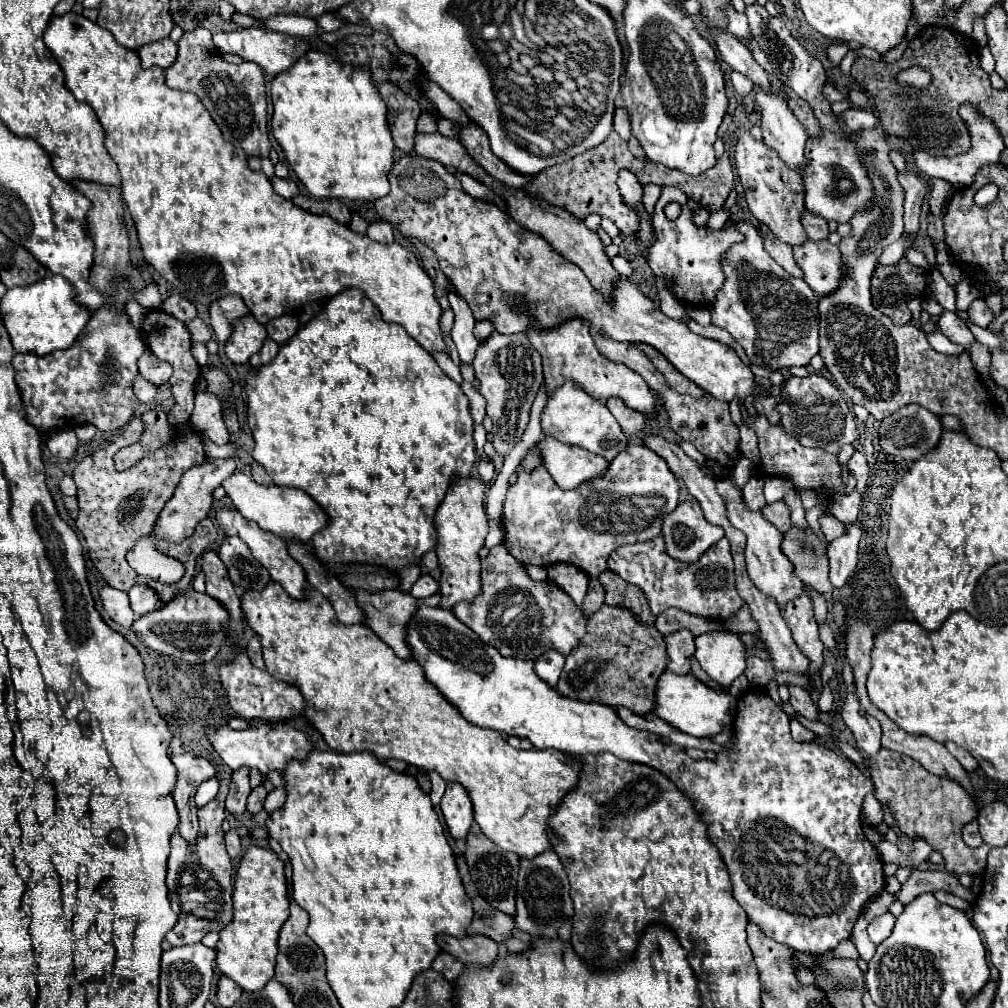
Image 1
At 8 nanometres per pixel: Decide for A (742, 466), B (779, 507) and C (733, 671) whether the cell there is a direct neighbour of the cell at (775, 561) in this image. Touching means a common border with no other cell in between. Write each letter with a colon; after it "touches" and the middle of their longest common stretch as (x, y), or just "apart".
A: touches (733, 482)
B: touches (771, 522)
C: apart

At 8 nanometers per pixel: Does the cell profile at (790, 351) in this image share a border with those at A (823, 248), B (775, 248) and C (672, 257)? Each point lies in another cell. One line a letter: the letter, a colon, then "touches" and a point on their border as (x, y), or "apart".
A: touches (809, 287)
B: touches (774, 260)
C: touches (720, 259)

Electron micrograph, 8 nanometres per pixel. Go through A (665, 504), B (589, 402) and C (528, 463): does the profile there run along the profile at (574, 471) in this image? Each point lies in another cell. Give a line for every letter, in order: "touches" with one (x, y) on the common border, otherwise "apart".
A: touches (579, 485)
B: touches (579, 446)
C: touches (541, 454)

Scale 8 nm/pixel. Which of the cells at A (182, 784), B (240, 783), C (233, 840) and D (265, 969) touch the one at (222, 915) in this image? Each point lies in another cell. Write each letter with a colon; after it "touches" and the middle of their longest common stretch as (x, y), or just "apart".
A: touches (197, 833)
B: touches (225, 799)
C: touches (225, 847)
D: touches (232, 903)

